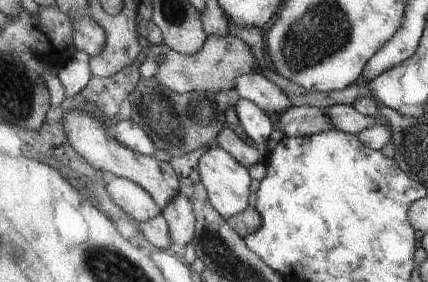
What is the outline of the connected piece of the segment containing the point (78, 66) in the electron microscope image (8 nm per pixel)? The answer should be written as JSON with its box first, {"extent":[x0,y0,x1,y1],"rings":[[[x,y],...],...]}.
{"extent":[57,50,91,97],"rings":[[[77,50],[62,64],[57,76],[66,88],[66,97],[76,96],[88,84],[91,76],[88,60],[90,55],[86,51]]]}

